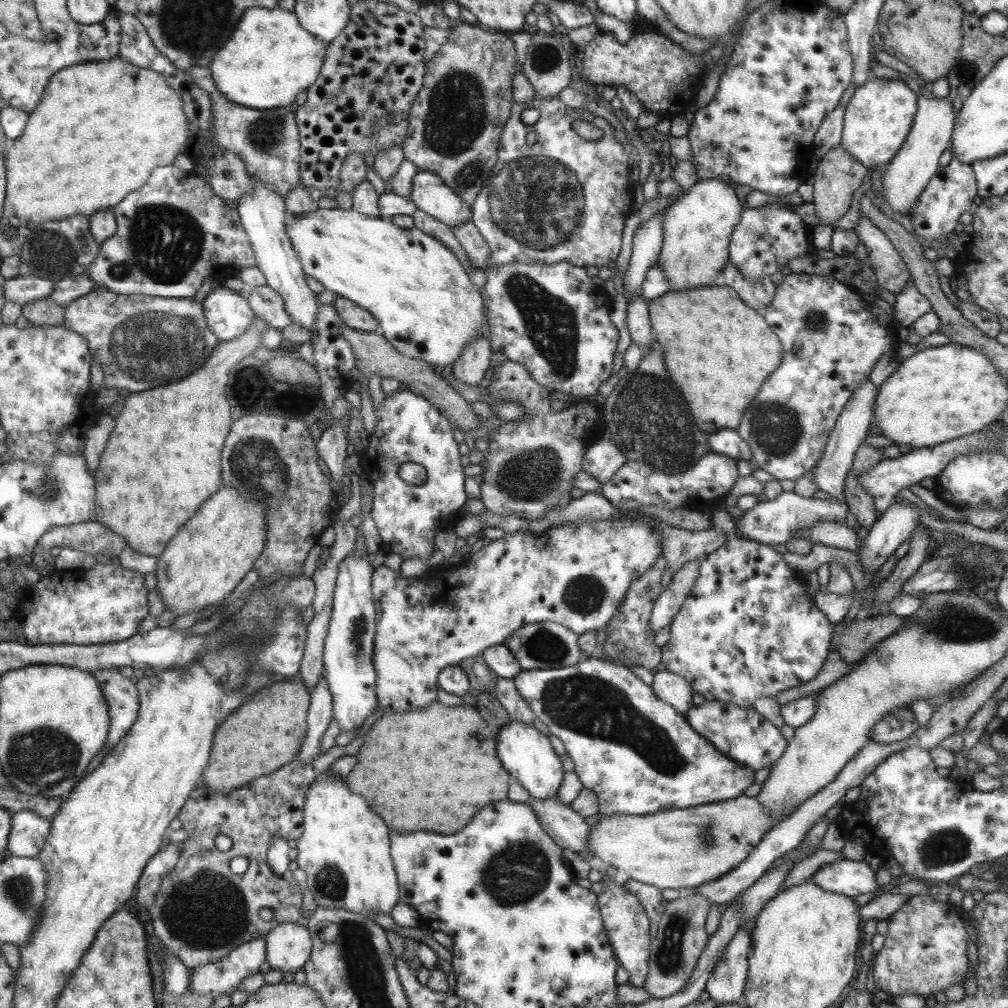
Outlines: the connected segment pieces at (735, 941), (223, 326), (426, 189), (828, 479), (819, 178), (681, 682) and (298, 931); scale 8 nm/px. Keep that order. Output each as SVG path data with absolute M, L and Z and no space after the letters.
M742 927L723 950L717 967L704 986L709 999L719 1003L741 1001L748 970L750 934Z
M223 286L210 290L201 306L209 330L219 341L230 341L239 337L255 317L247 300Z
M417 169L408 197L416 208L449 228L471 218L471 208L443 180L431 171Z
M867 378L853 389L852 396L848 398L847 404L841 409L836 424L832 426L828 440L824 446L821 458L814 466L812 477L817 490L821 490L830 498L841 499L844 478L853 464L853 457L857 447L864 442L868 435L870 425L873 424L871 408L877 394L877 387Z
M840 145L831 148L829 152L823 154L812 175L814 178L812 203L819 217L819 224L828 224L831 226L834 221L841 218L847 212L853 192L863 182L866 174L867 167L863 166L852 155L849 155Z
M656 671L653 673L651 686L657 698L669 703L673 710L685 715L692 707L692 688L687 681L671 671Z
M291 922L275 925L264 936L265 962L271 971L295 973L303 967L312 952L308 930Z

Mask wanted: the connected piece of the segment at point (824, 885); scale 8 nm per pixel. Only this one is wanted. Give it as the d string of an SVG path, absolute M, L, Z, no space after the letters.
M841 858L820 866L809 879L825 892L856 897L877 888L874 874L863 860Z

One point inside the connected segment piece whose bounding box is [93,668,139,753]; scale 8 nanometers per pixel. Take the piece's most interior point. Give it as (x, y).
(123, 700)

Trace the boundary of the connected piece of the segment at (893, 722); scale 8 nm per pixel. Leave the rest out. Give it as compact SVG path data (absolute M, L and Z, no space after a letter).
M896 708L870 731L869 741L889 744L906 739L919 727L910 709Z

